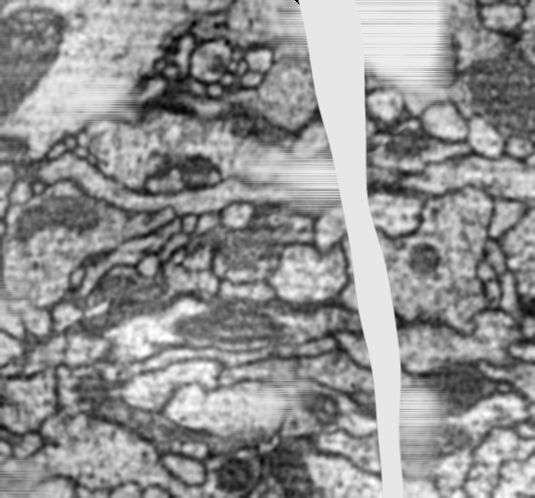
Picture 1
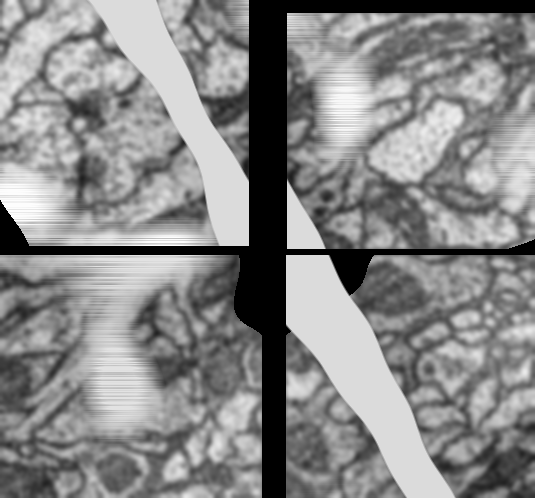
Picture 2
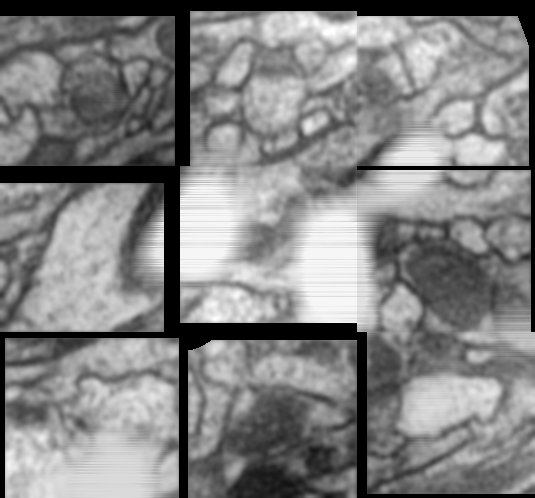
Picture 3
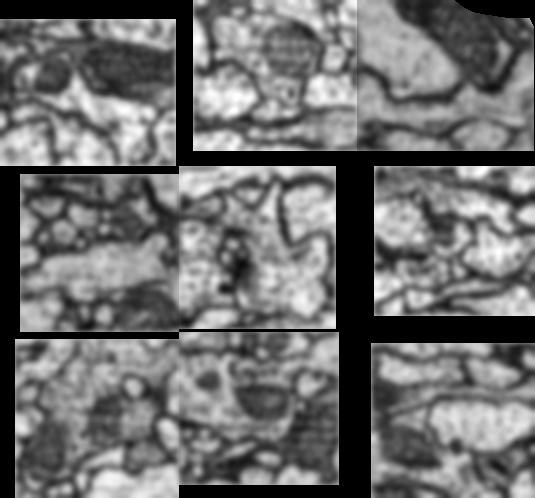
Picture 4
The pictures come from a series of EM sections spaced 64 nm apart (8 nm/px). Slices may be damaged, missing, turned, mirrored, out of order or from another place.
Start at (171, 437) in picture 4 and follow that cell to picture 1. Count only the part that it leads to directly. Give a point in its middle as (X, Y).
(320, 135)

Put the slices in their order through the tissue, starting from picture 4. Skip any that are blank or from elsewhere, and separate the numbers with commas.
4, 2, 3, 1

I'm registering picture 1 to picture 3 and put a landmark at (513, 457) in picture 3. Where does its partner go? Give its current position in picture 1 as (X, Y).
(170, 344)

